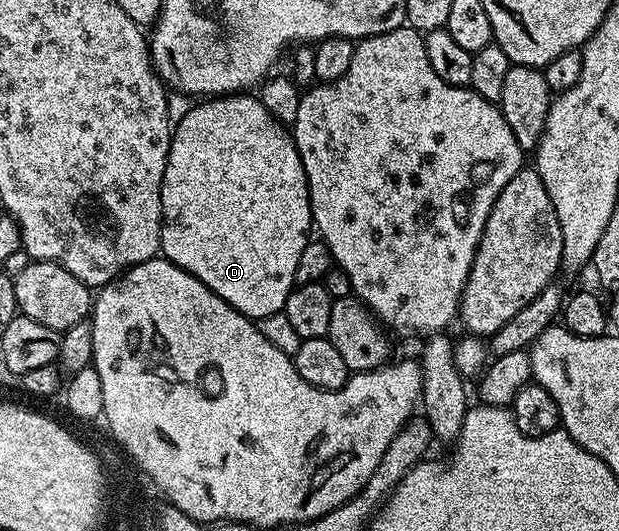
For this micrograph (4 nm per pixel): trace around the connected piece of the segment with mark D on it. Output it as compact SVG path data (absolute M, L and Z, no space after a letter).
M252 93L208 97L190 108L173 130L160 196L163 258L205 283L250 320L259 321L283 311L288 294L297 286L298 260L314 224L308 178L296 141L285 124L266 113L259 97Z

